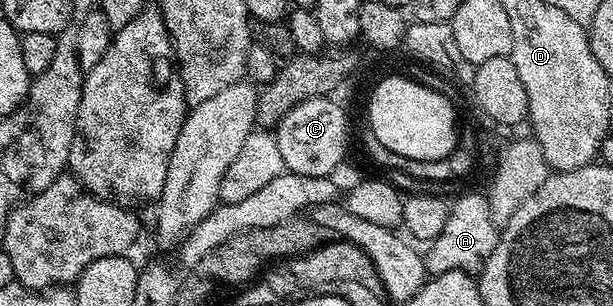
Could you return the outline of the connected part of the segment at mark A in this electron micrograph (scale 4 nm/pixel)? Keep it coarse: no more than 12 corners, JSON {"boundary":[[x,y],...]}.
{"boundary":[[481,193],[450,202],[427,275],[481,271],[500,228]]}

